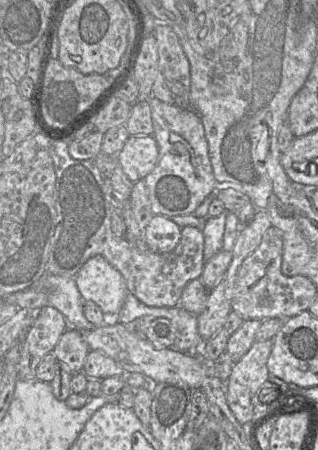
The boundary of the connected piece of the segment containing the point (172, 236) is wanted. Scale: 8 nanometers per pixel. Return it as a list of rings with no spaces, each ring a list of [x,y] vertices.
[[[154,215],[144,230],[147,247],[156,253],[168,253],[179,243],[181,230],[169,217]]]

